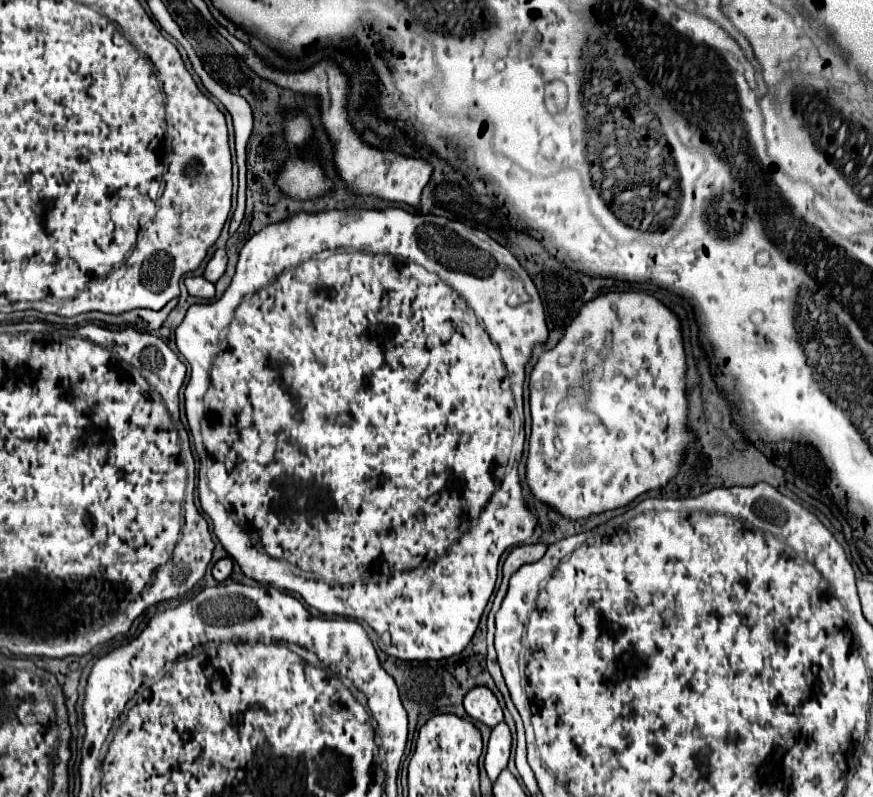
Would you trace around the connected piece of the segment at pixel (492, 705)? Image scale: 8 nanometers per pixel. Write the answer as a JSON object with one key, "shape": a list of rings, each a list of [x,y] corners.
{"shape":[[[474,687],[464,697],[464,709],[474,719],[488,727],[496,727],[504,721],[502,707],[488,687]]]}

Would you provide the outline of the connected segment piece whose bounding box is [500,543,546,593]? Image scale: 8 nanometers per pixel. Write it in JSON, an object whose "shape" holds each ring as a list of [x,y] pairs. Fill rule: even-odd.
{"shape":[[[534,543],[534,545],[518,545],[518,547],[514,547],[514,549],[510,551],[510,555],[506,557],[506,561],[504,561],[504,569],[502,569],[504,577],[502,577],[500,591],[504,593],[506,583],[508,583],[508,579],[510,579],[510,575],[512,575],[514,571],[518,571],[518,569],[520,569],[522,565],[526,565],[526,563],[538,561],[544,553],[546,553],[546,545],[544,545],[544,543]]]}

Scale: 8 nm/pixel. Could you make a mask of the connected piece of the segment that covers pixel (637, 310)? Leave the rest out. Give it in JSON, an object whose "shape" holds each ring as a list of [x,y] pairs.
{"shape":[[[625,291],[600,295],[586,303],[578,319],[566,329],[562,341],[540,357],[530,377],[532,435],[526,479],[534,497],[568,519],[586,519],[594,513],[624,507],[638,495],[660,489],[676,477],[678,465],[684,459],[682,453],[693,439],[687,427],[684,371],[686,357],[680,321],[658,299],[642,292]]]}

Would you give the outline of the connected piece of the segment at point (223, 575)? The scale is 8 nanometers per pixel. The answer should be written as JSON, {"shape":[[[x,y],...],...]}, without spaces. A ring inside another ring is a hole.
{"shape":[[[224,557],[224,559],[216,561],[214,567],[212,567],[212,575],[214,575],[216,581],[224,581],[224,579],[228,579],[230,573],[232,573],[232,559],[230,559],[230,557]]]}

